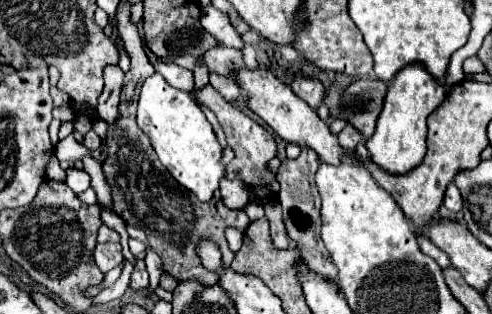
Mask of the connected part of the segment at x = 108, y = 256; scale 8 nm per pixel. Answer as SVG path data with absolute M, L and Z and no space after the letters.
M96 244L94 260L102 272L108 272L108 270L120 266L120 262L124 260L122 246L120 244Z

